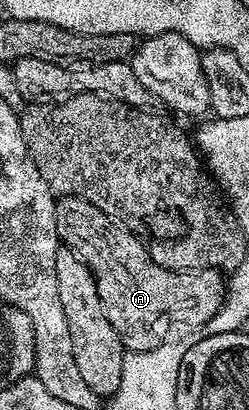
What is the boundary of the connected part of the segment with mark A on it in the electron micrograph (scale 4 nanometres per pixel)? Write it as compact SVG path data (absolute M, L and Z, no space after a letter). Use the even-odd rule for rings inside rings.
M60 196L56 198L56 212L59 225L62 227L62 242L73 250L78 257L92 269L92 275L98 288L98 296L102 308L106 312L106 320L114 324L114 332L122 340L125 351L149 350L158 348L167 342L184 342L187 334L195 335L196 329L207 327L208 321L215 316L224 302L226 278L219 270L198 270L195 272L177 272L167 270L152 259L149 247L144 246L139 237L112 221L94 204L81 198Z

